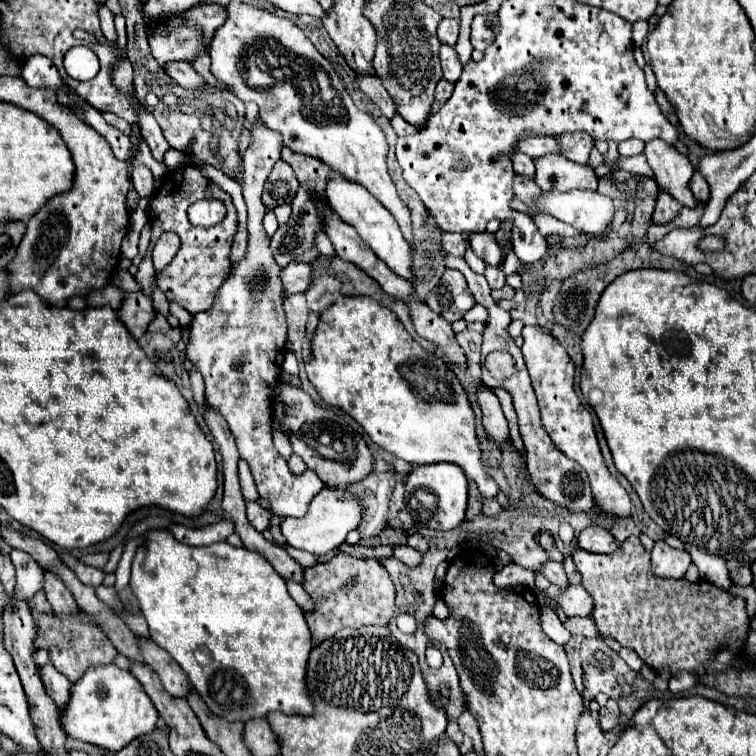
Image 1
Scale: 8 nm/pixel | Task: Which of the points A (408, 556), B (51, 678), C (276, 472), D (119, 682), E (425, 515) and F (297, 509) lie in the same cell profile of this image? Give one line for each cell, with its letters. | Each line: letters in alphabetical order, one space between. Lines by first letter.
A
B
C F
D
E

